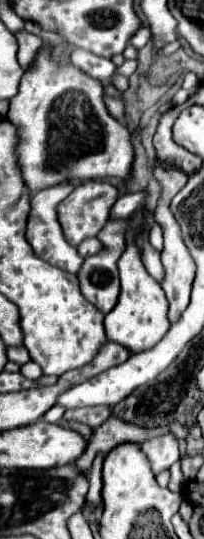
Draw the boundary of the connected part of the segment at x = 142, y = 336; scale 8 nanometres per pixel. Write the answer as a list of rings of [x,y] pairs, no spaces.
[[[129,227],[127,229],[127,245],[125,251],[119,259],[119,275],[121,275],[121,295],[117,305],[113,307],[111,313],[105,315],[105,333],[107,339],[113,343],[119,343],[127,347],[131,353],[141,353],[151,349],[169,329],[167,321],[167,299],[165,291],[161,285],[145,271],[141,259],[139,259],[139,249],[135,245],[135,233]]]

